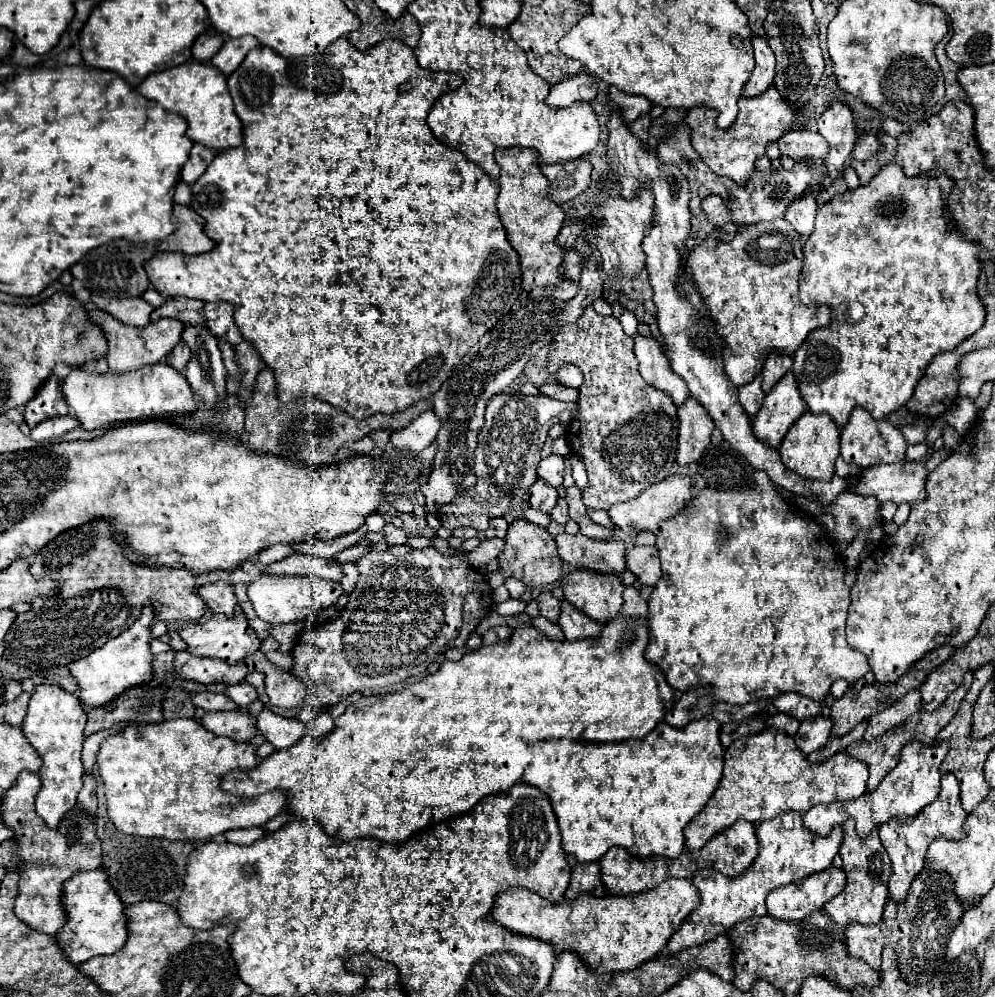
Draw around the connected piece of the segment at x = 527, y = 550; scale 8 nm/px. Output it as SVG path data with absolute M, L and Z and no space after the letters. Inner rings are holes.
M516 520L510 524L504 542L506 542L506 546L498 556L500 566L494 574L488 574L488 584L492 588L502 586L506 582L506 578L518 578L530 588L542 588L546 584L554 584L560 578L562 562L556 552L556 542L548 534L548 530L544 530L532 522L526 522L526 520Z

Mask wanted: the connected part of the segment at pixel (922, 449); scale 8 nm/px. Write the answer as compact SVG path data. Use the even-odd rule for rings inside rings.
M912 444L912 446L908 446L908 452L906 452L906 460L908 462L918 462L924 456L928 456L928 446L926 444Z

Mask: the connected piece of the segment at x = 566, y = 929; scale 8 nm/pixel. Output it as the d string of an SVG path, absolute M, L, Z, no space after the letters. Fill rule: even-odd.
M668 878L658 888L634 896L604 896L604 898L592 898L588 894L580 894L576 900L564 900L560 904L550 904L548 900L540 898L532 890L526 888L510 888L500 892L494 898L492 904L492 920L500 926L506 926L506 930L512 930L514 934L530 936L544 940L556 948L556 952L574 952L578 954L586 966L598 974L606 972L628 972L640 966L642 962L654 958L670 940L670 936L676 932L676 928L682 924L682 920L698 906L698 892L692 886L690 880L676 880Z

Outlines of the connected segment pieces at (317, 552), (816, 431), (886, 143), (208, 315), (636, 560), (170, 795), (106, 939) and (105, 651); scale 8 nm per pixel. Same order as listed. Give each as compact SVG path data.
M364 524L358 530L354 530L352 534L344 534L344 536L334 538L334 540L316 540L316 542L310 542L310 544L294 544L294 550L304 552L304 554L314 554L314 556L320 556L324 560L330 560L334 554L354 546L366 532L368 532L368 528Z
M804 412L788 430L780 444L780 458L788 470L798 476L806 476L810 480L830 480L834 476L834 462L838 458L840 444L840 428L828 418L828 414L812 414Z
M882 134L880 142L882 142L882 148L880 148L880 152L878 152L876 158L878 158L878 162L882 166L886 166L894 158L894 154L896 154L896 138L892 138L888 134Z
M208 302L208 304L204 304L200 314L204 316L206 326L212 334L224 338L232 346L242 342L242 336L234 322L234 310L228 302Z
M634 546L634 548L630 548L626 554L626 564L628 564L628 570L644 586L654 586L658 582L658 578L662 576L656 546Z
M174 718L174 720L164 720L160 724L130 724L126 726L122 732L108 736L98 750L98 772L104 780L104 794L106 794L106 808L108 808L108 816L112 818L114 826L124 832L124 834L132 834L132 836L144 836L144 838L166 838L166 840L210 840L212 836L224 834L226 830L234 830L234 828L252 828L252 826L262 826L266 824L270 818L274 818L276 814L280 814L284 810L286 804L286 796L282 792L270 792L264 794L260 798L238 798L232 796L228 792L222 792L218 788L220 778L228 772L228 770L236 770L236 768L252 768L256 766L256 748L252 744L244 744L244 742L234 742L230 738L224 736L216 736L212 732L208 732L202 724L198 724L192 718Z
M96 868L90 872L80 872L72 880L64 882L62 906L66 912L66 924L56 934L56 942L60 944L62 954L72 964L82 964L94 956L114 954L124 946L126 942L124 904L108 886L108 876L104 876L104 870Z
M146 606L140 618L128 630L124 630L116 638L110 638L102 648L94 650L86 658L80 658L68 666L70 674L76 678L76 686L80 688L78 700L82 702L82 706L88 706L88 708L104 706L114 696L122 694L126 688L152 680L154 654L150 652L150 626L148 626L152 624L152 620L154 620L152 606Z

